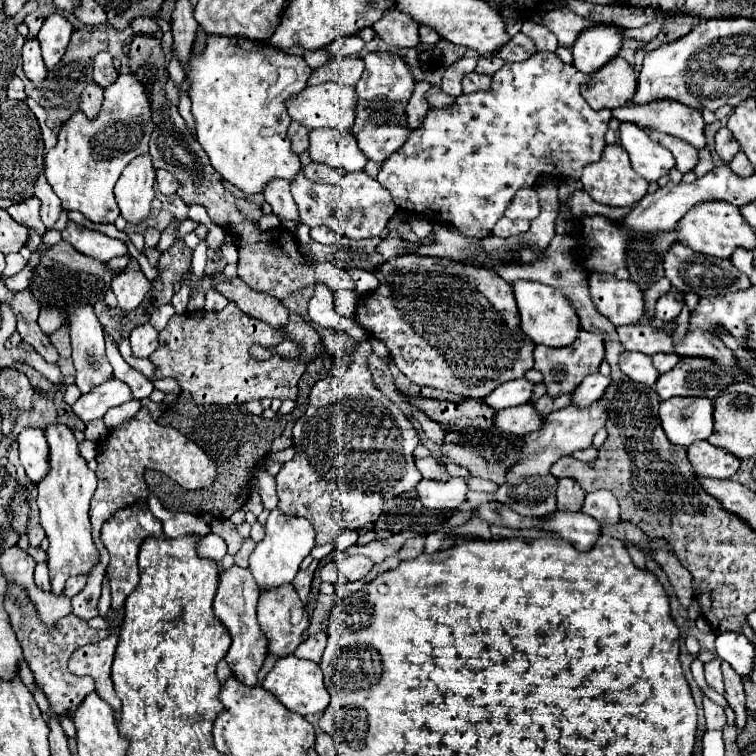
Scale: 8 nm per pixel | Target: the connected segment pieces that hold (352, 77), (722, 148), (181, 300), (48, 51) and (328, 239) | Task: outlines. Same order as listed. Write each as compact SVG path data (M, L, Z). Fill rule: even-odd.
M360 57L332 59L326 65L312 71L308 85L320 85L324 81L340 81L342 85L356 85L364 71L364 61Z
M722 127L722 129L716 133L716 153L722 157L724 163L730 163L732 157L738 153L738 149L740 149L740 147L738 147L734 135L732 135L726 127Z
M182 279L181 288L172 297L172 305L178 314L186 313L187 304L190 299L190 287L188 285L187 279Z
M54 13L44 19L44 25L38 33L38 41L48 71L52 71L52 67L62 59L72 31L74 31L72 23L60 13Z
M312 227L310 237L322 245L332 245L332 243L340 241L340 235L328 227Z

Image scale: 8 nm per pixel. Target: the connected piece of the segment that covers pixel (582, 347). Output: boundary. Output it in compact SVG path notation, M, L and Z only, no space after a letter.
M580 331L578 339L572 345L568 345L568 347L552 349L552 347L538 345L534 349L534 369L542 371L544 383L548 387L548 395L552 395L552 397L572 393L582 383L582 379L586 375L598 371L598 365L602 363L602 359L604 359L604 341L602 341L602 335L588 333L588 331Z

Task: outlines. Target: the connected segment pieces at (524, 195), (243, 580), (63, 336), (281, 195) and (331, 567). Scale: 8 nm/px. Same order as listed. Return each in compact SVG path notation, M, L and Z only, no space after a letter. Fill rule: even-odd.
M520 189L512 201L512 205L506 211L508 219L526 219L532 221L540 213L538 195L534 189Z
M234 565L228 571L220 573L220 585L214 597L214 613L232 635L232 645L226 653L226 663L232 669L234 677L246 687L258 685L258 671L262 669L262 663L268 655L268 639L264 639L264 633L260 631L260 625L256 621L258 595L260 589L256 587L256 581L252 579L252 573L248 569L240 569Z
M64 325L50 335L50 343L58 349L60 357L64 357L64 359L70 357L70 353L72 353L72 349L70 349L70 337L68 337L68 329Z
M274 179L264 189L264 197L272 207L272 213L280 221L298 221L298 207L290 195L290 183L284 179Z
M330 561L326 565L322 565L320 569L320 579L322 581L330 581L330 583L336 583L340 579L340 571L338 571L338 563Z

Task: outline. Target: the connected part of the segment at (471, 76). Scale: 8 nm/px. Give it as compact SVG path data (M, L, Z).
M468 73L466 77L462 77L462 89L464 93L476 93L476 91L486 91L490 89L492 77L488 75L478 75L478 73Z

